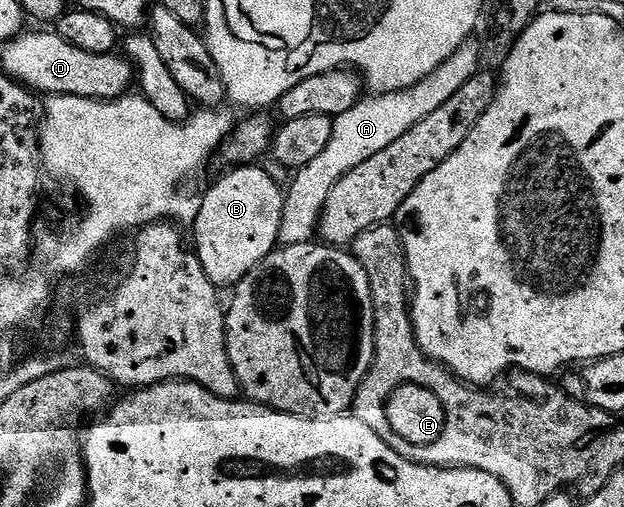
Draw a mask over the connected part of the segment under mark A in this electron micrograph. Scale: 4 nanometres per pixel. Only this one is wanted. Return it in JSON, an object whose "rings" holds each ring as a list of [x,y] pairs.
{"rings":[[[467,42],[448,58],[428,78],[424,78],[416,86],[412,86],[403,92],[384,92],[371,95],[369,98],[359,100],[348,114],[340,114],[333,117],[334,133],[332,142],[319,154],[308,166],[297,169],[293,173],[294,181],[285,193],[286,205],[284,206],[284,218],[278,235],[279,245],[288,244],[309,244],[315,239],[318,232],[318,224],[322,221],[322,208],[328,202],[328,196],[332,194],[332,186],[344,174],[348,174],[360,162],[368,162],[372,154],[380,154],[387,146],[392,146],[396,138],[408,134],[416,122],[424,122],[428,114],[440,110],[456,90],[464,86],[480,70],[482,52],[474,45],[474,42]]]}

